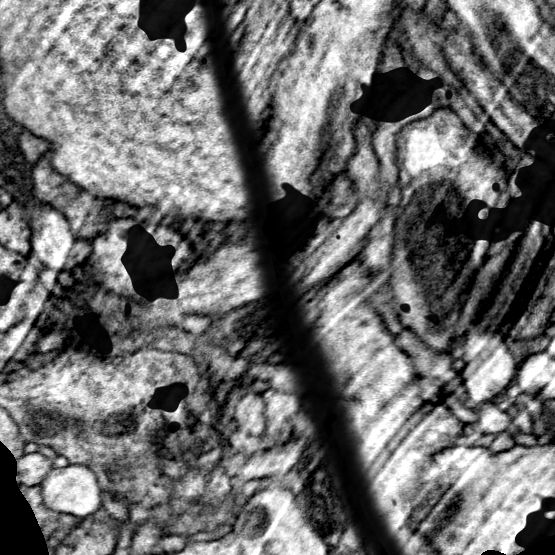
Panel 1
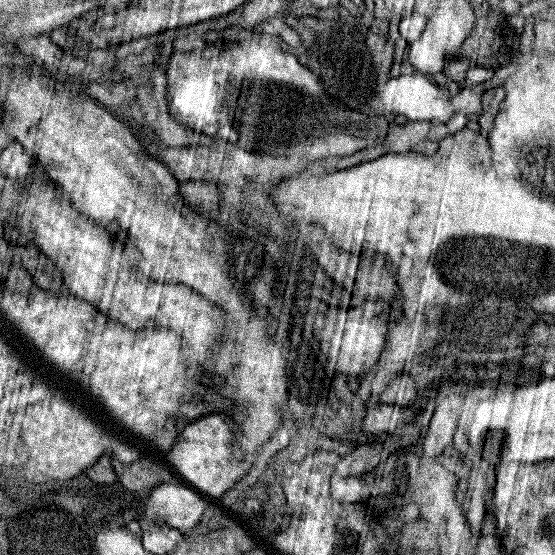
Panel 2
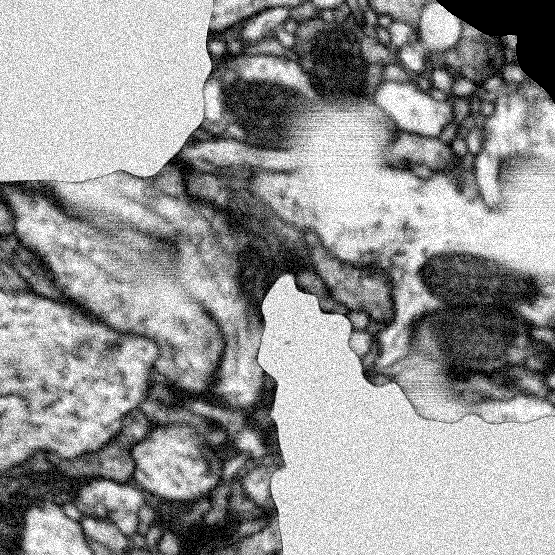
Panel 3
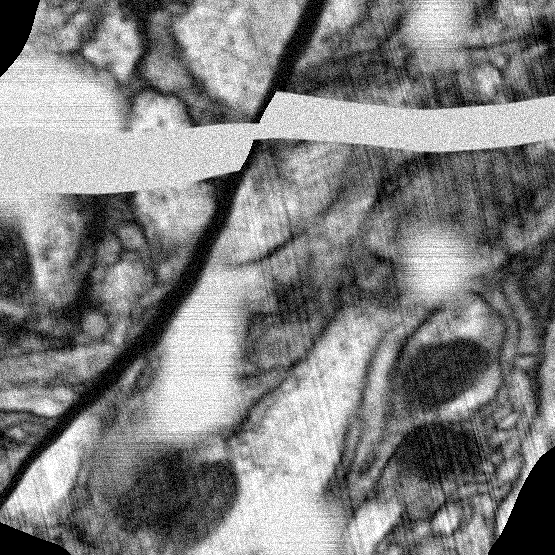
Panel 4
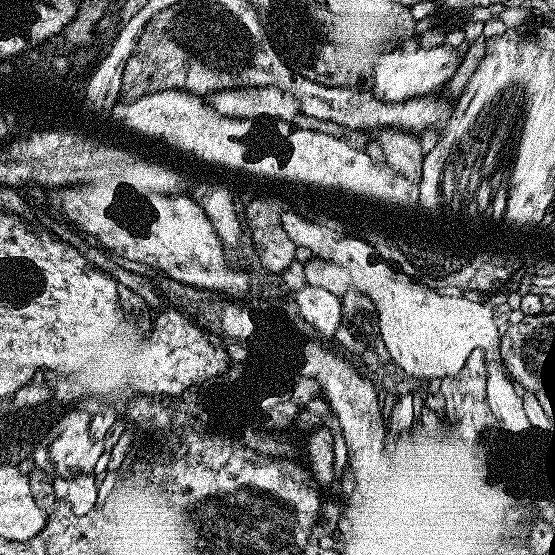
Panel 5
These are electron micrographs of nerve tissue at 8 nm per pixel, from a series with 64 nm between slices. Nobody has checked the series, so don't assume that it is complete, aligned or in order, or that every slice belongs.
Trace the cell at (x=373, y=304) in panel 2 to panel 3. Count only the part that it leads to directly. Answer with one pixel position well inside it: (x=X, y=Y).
(x=360, y=320)

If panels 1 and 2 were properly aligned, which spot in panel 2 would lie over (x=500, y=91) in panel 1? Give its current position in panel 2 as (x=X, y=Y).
(x=166, y=2)

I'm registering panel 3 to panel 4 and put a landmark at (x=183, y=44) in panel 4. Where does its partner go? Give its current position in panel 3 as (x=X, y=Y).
(x=83, y=446)

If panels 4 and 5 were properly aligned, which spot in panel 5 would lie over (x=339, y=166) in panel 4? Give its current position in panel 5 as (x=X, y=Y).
(x=82, y=175)

